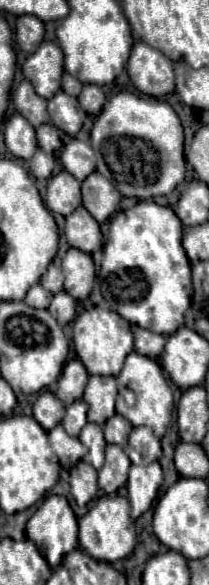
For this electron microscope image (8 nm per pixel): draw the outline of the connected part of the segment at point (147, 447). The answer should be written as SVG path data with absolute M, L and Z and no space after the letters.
M134 428L130 438L128 438L130 448L138 450L144 458L144 464L150 464L160 458L160 440L150 432L150 428Z

